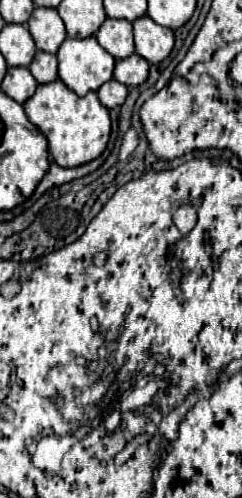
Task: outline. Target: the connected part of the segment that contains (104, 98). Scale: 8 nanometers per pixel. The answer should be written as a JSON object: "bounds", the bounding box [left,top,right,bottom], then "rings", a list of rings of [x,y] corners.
{"bounds":[97,79,129,109],"rings":[[[111,79],[111,81],[107,81],[107,83],[97,91],[97,95],[99,95],[99,101],[101,101],[107,109],[117,109],[117,107],[121,107],[121,105],[125,103],[129,91],[127,91],[127,87],[123,87],[123,83]]]}

